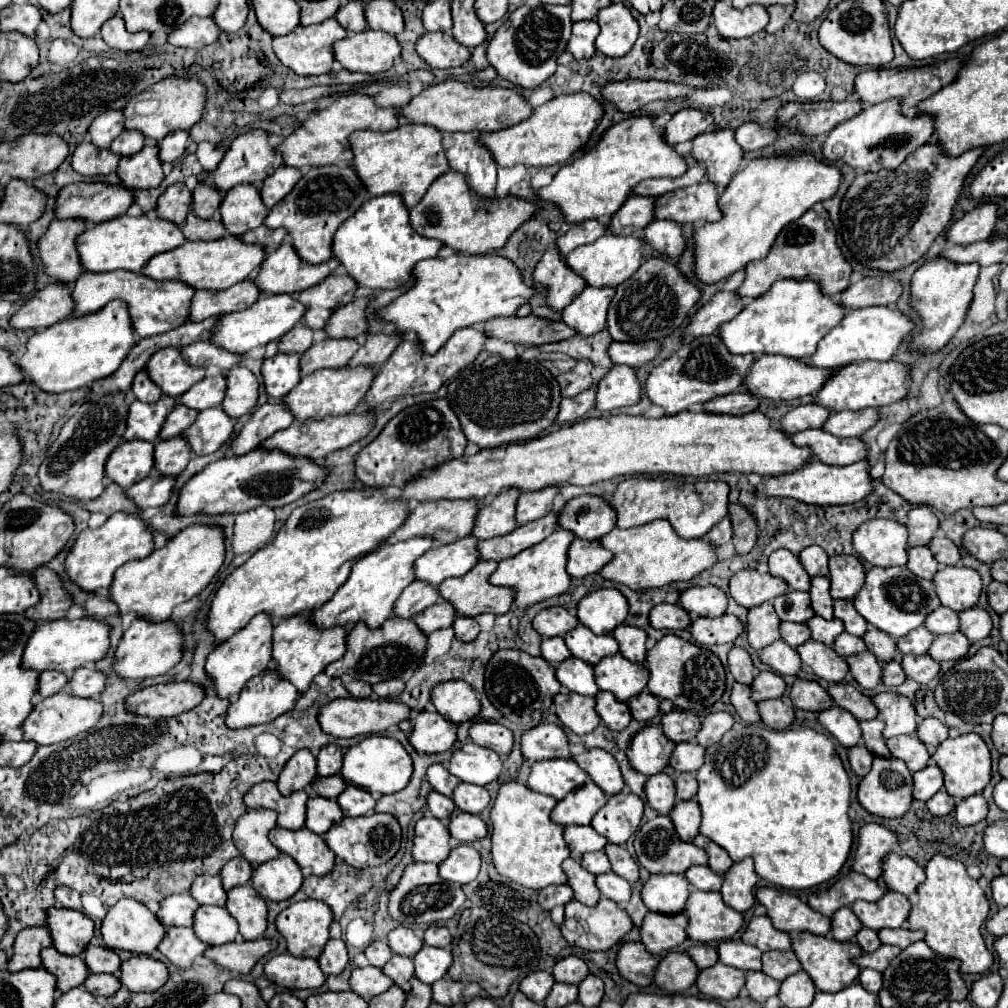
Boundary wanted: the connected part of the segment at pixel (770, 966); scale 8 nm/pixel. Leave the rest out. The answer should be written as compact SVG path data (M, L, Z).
M772 950L762 956L762 972L766 972L768 976L772 976L780 982L798 970L800 970L800 962L792 950L788 950L788 952Z

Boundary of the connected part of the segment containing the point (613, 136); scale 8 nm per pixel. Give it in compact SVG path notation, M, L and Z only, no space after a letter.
M632 116L610 126L594 148L586 150L574 162L562 166L548 186L536 190L542 202L552 202L564 220L578 224L588 218L610 218L628 198L634 184L644 178L656 176L680 176L686 170L686 162L674 152L670 144L664 144L662 128L652 126L650 116Z

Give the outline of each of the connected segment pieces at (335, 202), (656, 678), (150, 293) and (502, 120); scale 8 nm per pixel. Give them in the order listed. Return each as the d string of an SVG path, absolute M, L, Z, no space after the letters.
M350 166L310 168L310 172L300 178L292 192L270 210L264 224L268 228L284 228L292 236L292 246L300 260L320 264L332 258L332 236L336 228L366 200L368 190L360 184L360 178Z
M668 634L648 650L648 690L658 698L672 700L682 710L702 712L718 702L726 690L726 670L716 654L706 648L700 648L680 636Z
M84 271L72 284L74 310L70 316L86 316L102 310L110 300L124 300L128 304L132 328L138 338L148 338L154 334L168 332L188 320L188 300L192 298L192 288L172 280L152 280L136 272L96 272Z
M458 80L432 84L398 110L398 116L406 118L408 122L428 124L438 128L440 132L472 132L472 130L496 132L496 130L518 124L530 114L532 114L530 104L516 90L494 88L494 86L474 88L474 86L464 86Z

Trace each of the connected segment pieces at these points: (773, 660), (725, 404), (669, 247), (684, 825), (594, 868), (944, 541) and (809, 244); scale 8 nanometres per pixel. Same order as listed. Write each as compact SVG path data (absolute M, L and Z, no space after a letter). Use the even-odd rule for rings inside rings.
M776 640L760 652L760 660L774 668L780 676L796 676L802 670L802 660L796 648L788 646L784 640Z
M730 392L726 396L718 396L704 406L704 412L710 414L730 414L730 416L740 416L754 412L758 406L756 396L748 396L748 392Z
M652 220L644 228L642 240L658 254L676 260L684 252L684 236L680 230L680 224L672 224L670 220Z
M696 800L678 802L670 814L672 814L672 822L674 822L676 832L684 842L690 842L694 836L698 836L702 812L700 812L700 804Z
M602 850L600 852L592 852L592 854L584 854L582 860L584 860L584 868L588 868L588 872L592 872L596 876L598 874L606 874L606 872L612 870L612 864L610 864L608 856Z
M934 536L932 544L928 544L928 548L932 548L932 554L936 556L936 560L942 566L954 566L960 560L960 548L944 536Z
M810 208L808 212L804 212L804 216L800 216L798 220L780 230L764 260L748 264L746 278L736 292L740 298L756 298L764 290L768 290L776 280L796 278L816 282L826 296L838 296L840 292L844 292L844 288L848 288L850 274L852 268L844 260L840 248L836 246L836 232L828 218L828 212L826 210L816 212L814 208Z

